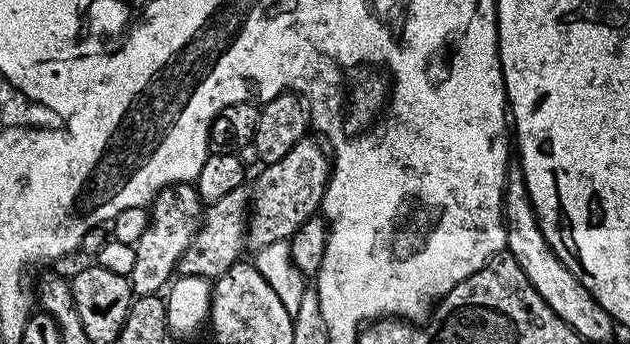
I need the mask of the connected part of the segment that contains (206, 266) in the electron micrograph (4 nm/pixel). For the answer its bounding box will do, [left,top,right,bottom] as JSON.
[177,185,252,280]

